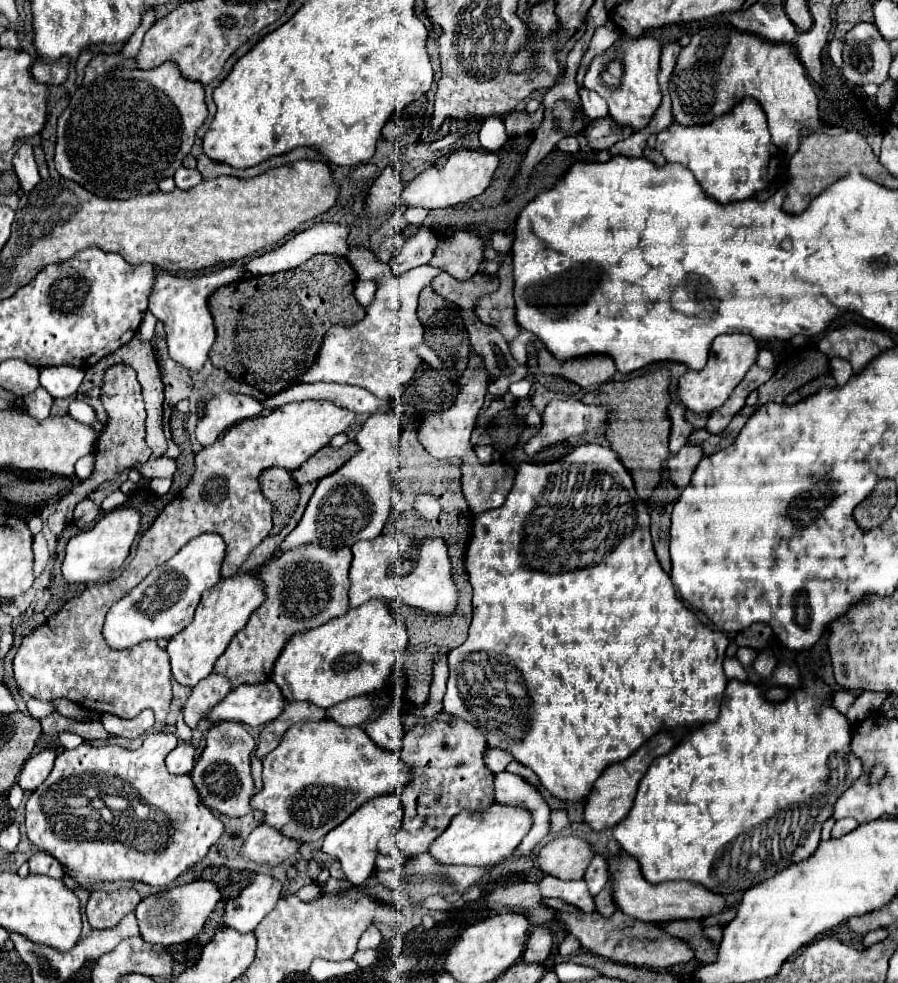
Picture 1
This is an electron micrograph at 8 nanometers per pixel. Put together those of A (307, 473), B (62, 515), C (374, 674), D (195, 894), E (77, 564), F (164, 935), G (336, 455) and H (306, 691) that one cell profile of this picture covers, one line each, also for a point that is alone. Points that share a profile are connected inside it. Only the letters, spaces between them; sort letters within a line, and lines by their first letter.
A G
B
C H
D F
E

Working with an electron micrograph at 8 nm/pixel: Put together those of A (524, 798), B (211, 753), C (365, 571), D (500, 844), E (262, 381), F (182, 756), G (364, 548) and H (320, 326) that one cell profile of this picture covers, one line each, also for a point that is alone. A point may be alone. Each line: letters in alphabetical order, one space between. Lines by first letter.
A
B
C G
D
E H
F

